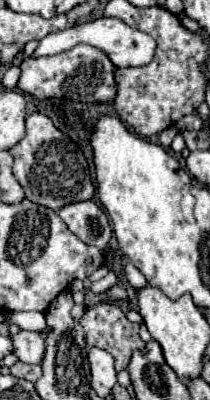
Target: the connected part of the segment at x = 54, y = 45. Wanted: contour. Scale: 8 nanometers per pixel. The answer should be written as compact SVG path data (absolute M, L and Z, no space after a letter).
M100 17L100 19L94 19L94 21L86 21L86 23L80 23L80 25L72 25L72 27L64 29L64 31L46 35L40 41L34 57L56 55L56 53L62 53L62 51L72 49L78 43L88 43L88 45L94 45L94 47L102 49L116 67L144 67L146 63L150 63L150 59L154 57L154 51L156 51L156 41L148 33L142 33L142 31L138 31L134 27L128 27L120 19Z

